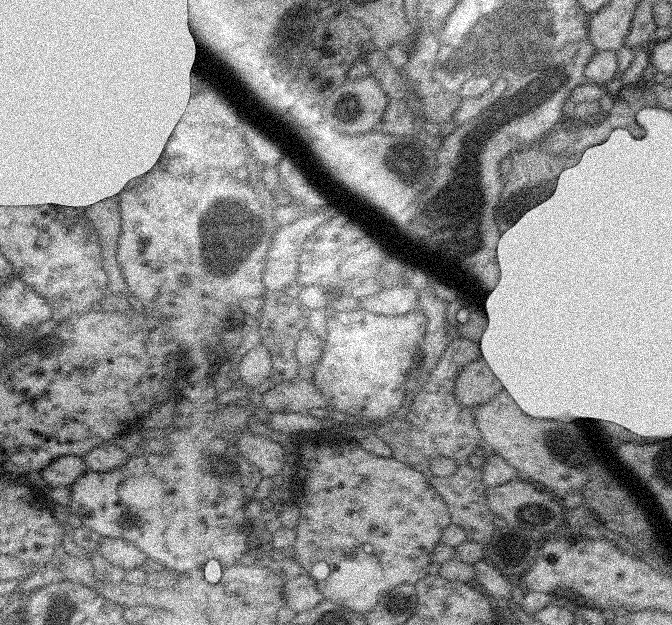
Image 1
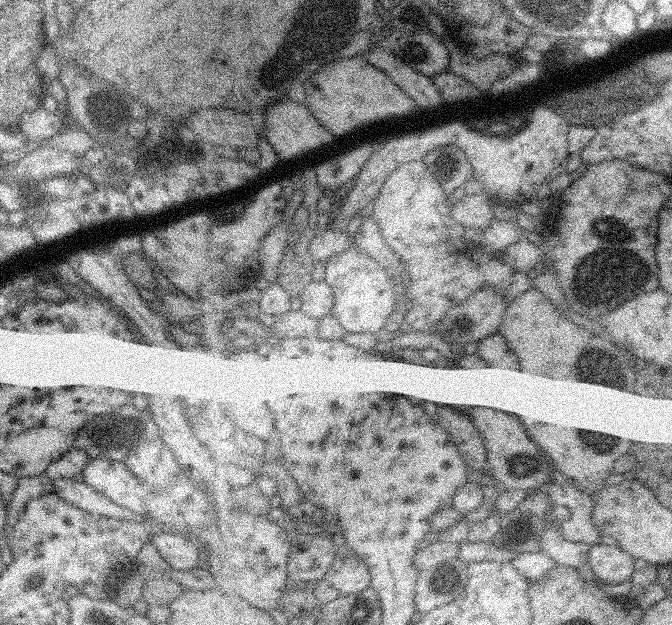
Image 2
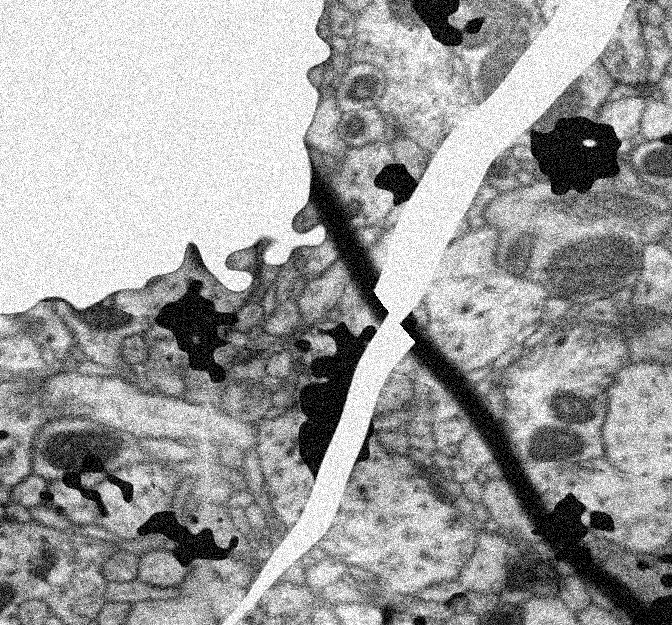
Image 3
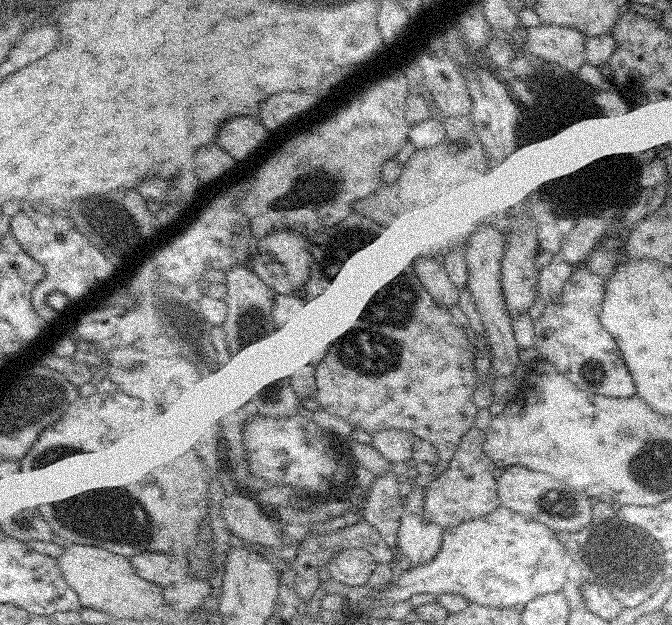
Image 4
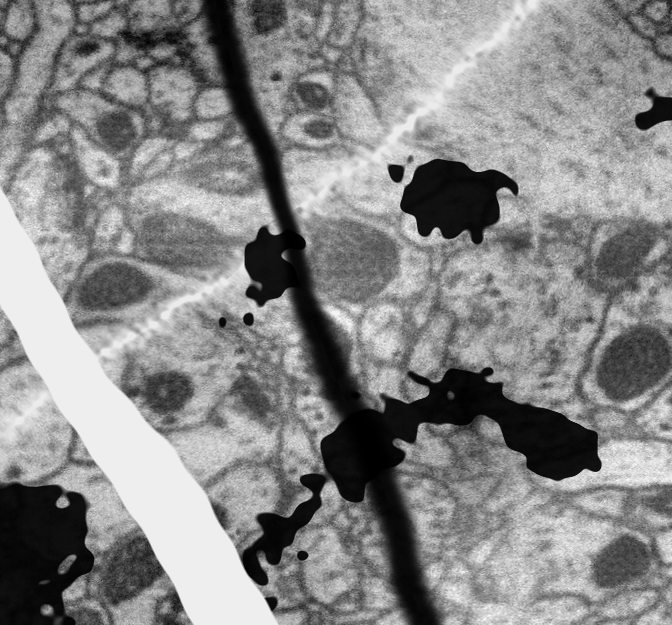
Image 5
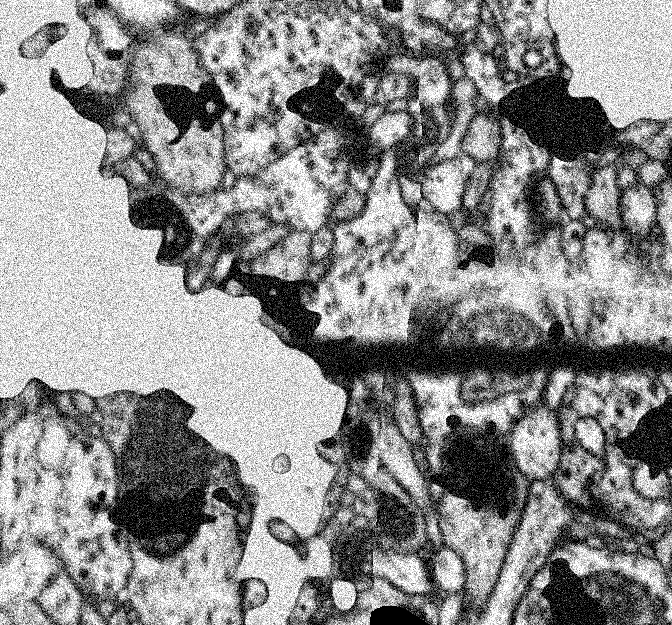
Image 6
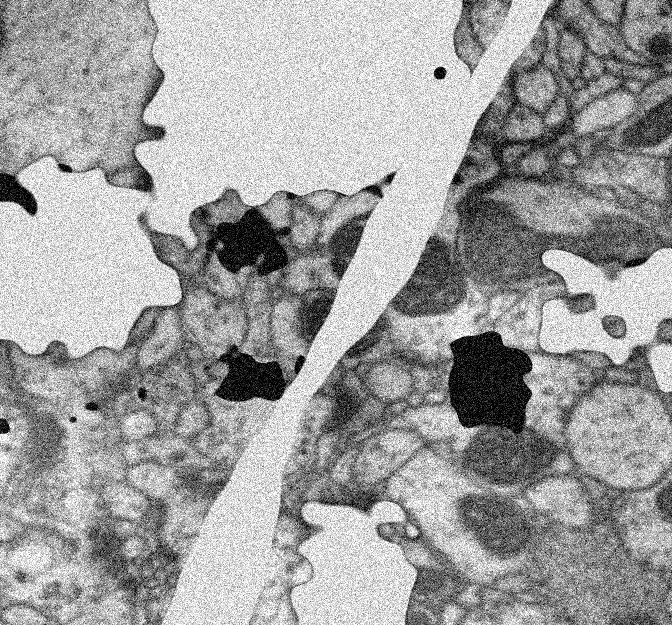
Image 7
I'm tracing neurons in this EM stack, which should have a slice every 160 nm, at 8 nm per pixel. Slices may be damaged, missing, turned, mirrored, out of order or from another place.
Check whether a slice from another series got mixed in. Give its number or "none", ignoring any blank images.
6

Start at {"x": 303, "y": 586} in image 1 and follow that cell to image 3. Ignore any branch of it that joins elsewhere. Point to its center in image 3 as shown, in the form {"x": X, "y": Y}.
{"x": 360, "y": 619}

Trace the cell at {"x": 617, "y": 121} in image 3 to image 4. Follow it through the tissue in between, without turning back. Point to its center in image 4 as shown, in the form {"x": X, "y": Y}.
{"x": 566, "y": 47}

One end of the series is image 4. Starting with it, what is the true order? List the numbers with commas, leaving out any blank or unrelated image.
4, 5, 3, 2, 7, 1

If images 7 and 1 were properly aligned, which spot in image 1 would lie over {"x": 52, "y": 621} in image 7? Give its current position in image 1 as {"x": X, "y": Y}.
{"x": 158, "y": 558}

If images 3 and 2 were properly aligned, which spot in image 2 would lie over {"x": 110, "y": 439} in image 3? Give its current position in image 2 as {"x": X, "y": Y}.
{"x": 129, "y": 420}

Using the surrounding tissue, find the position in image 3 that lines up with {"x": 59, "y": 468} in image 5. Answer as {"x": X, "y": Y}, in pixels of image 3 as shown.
{"x": 613, "y": 457}

